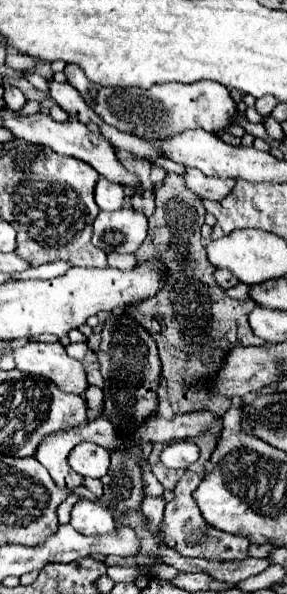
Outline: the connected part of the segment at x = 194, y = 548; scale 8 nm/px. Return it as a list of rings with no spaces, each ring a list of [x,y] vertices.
[[[186,472],[176,488],[174,488],[174,500],[170,500],[164,508],[164,518],[160,522],[160,532],[164,536],[164,542],[178,550],[182,556],[198,556],[204,560],[214,560],[214,562],[234,562],[234,560],[244,560],[248,558],[246,550],[248,550],[248,538],[244,536],[234,536],[228,532],[220,532],[216,528],[212,528],[200,514],[198,504],[192,498],[192,492],[196,490],[196,486],[200,484],[198,474],[194,472]]]

